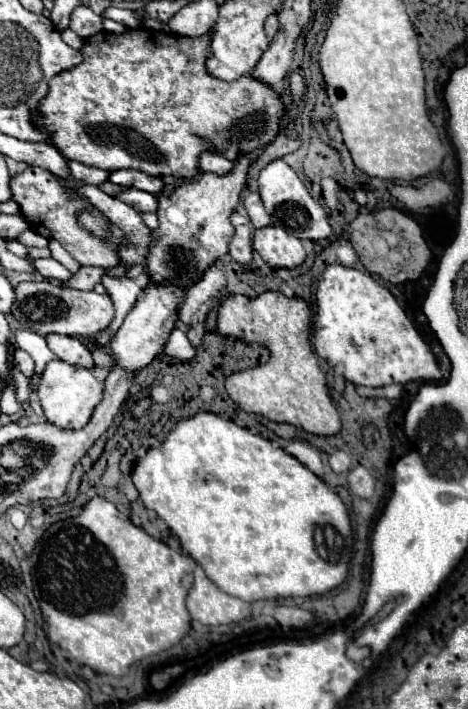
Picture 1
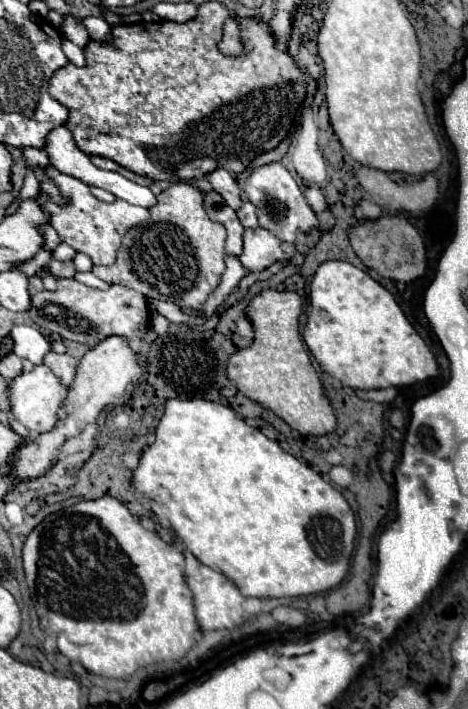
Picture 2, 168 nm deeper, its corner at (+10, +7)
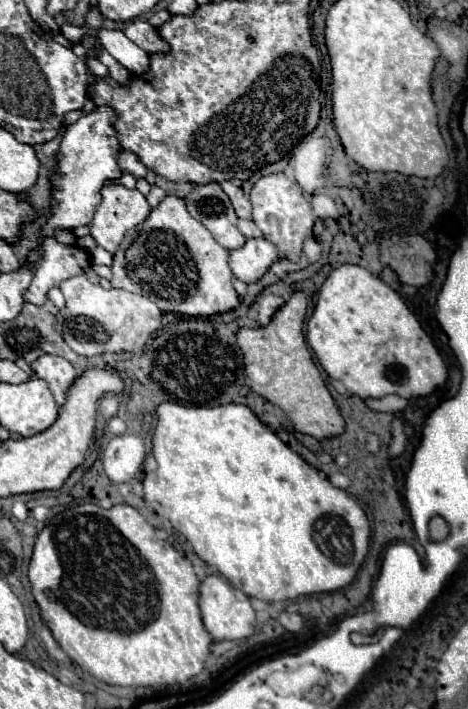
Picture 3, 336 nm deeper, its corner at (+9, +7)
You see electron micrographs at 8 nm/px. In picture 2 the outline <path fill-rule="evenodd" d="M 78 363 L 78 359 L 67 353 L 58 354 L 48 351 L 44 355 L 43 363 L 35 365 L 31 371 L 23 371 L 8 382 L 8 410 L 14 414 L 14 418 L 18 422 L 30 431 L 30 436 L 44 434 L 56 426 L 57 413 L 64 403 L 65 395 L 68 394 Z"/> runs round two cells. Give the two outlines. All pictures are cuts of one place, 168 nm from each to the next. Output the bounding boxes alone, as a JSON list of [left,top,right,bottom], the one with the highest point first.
[[43,351,79,387],[8,363,69,436]]

